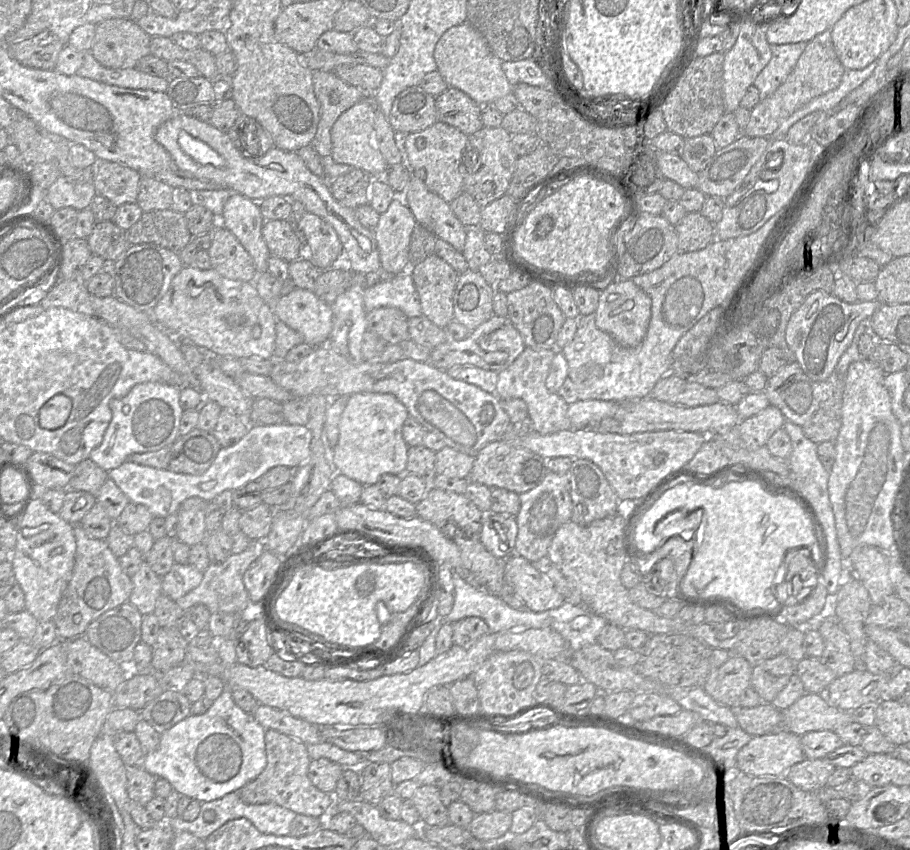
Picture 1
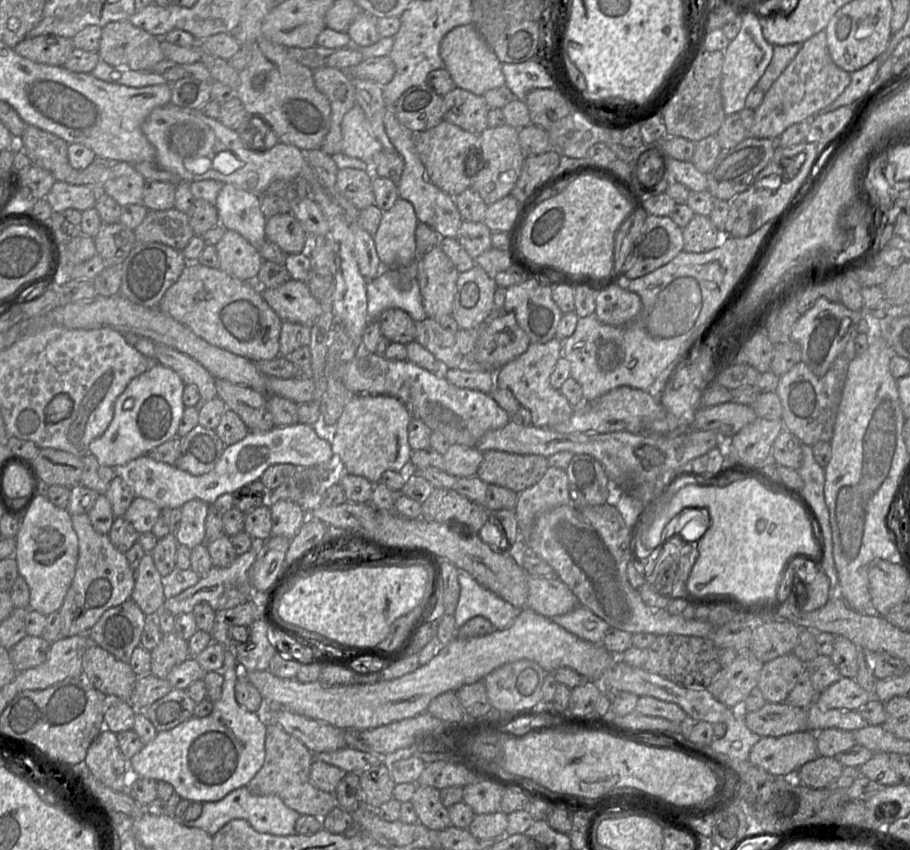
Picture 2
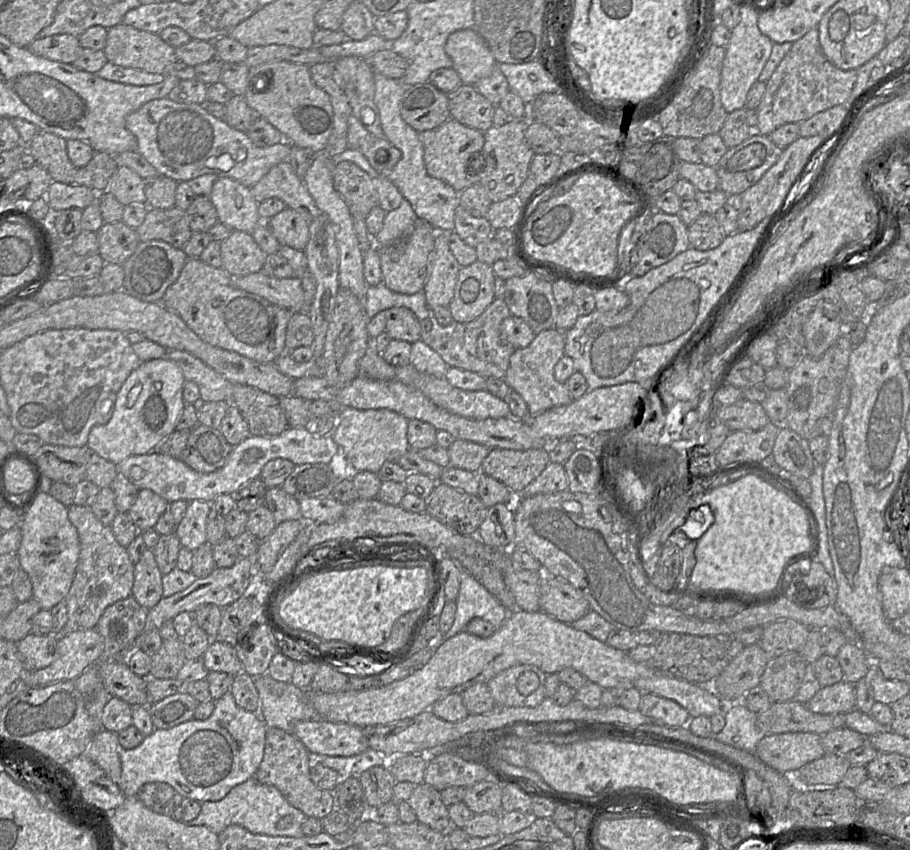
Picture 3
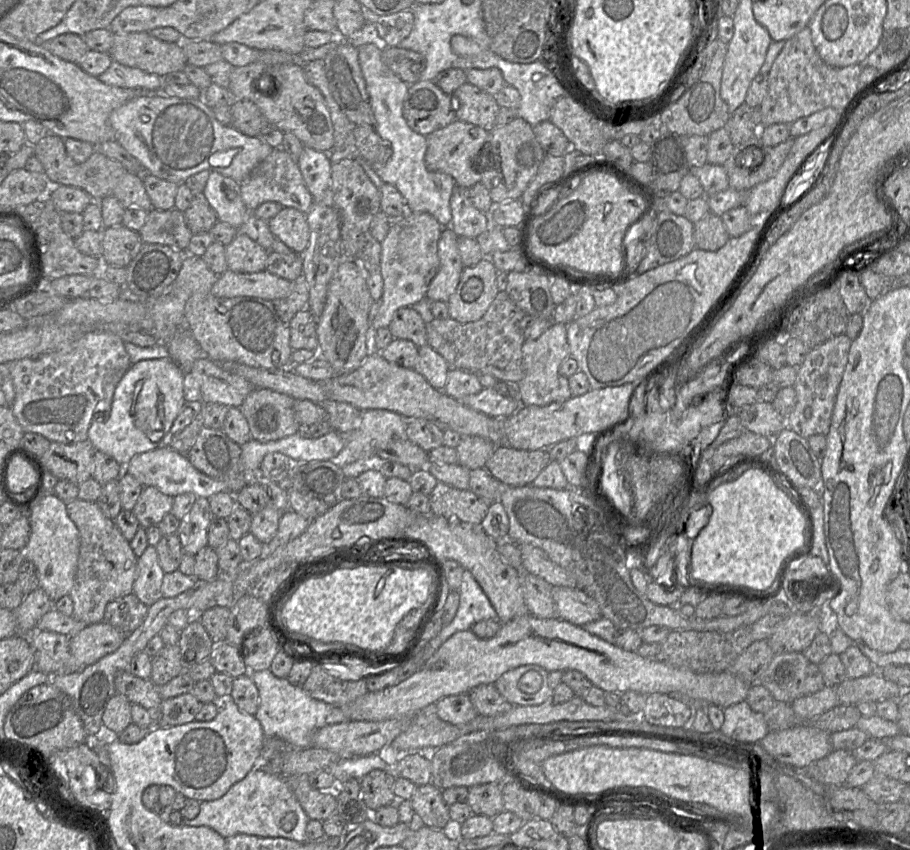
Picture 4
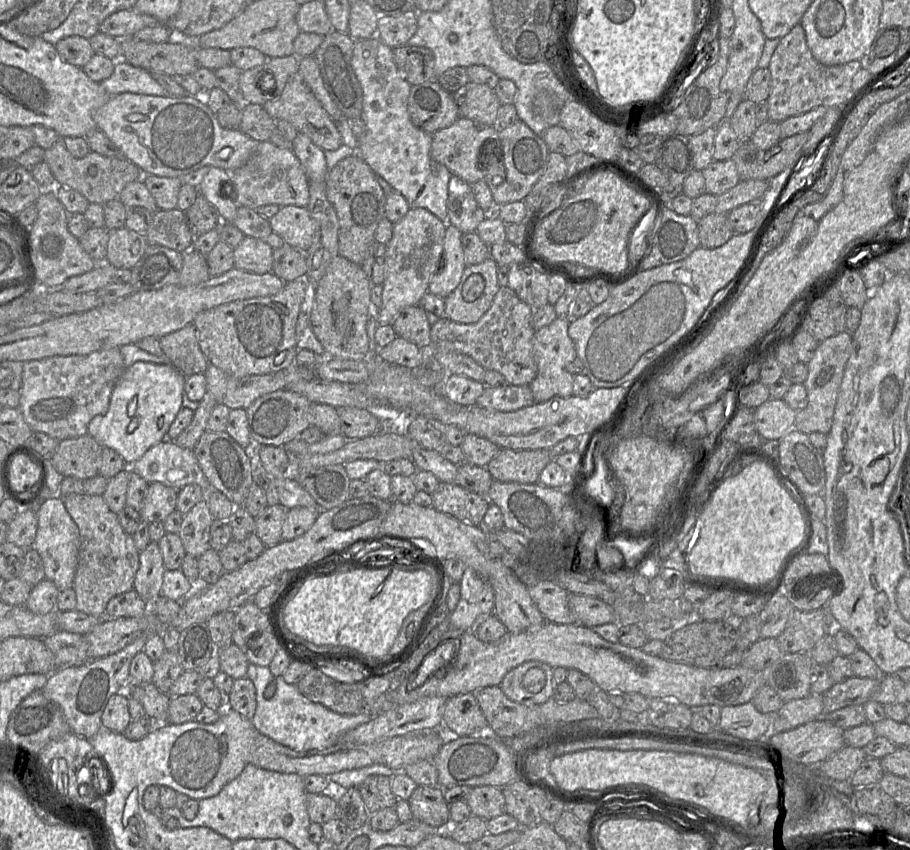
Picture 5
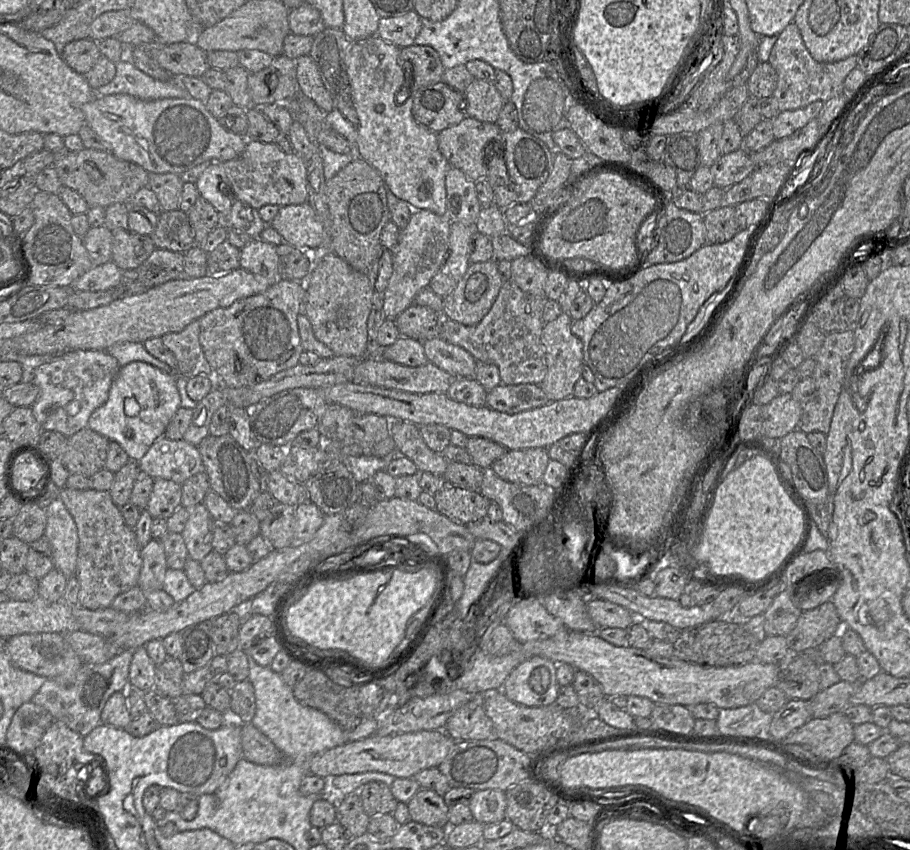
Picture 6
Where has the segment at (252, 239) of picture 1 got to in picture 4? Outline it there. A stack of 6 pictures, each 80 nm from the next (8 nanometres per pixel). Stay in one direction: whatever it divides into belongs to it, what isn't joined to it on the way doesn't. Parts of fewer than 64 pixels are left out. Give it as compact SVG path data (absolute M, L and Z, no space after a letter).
M212 171L202 193L215 210L218 221L241 228L250 211L242 200L239 182Z

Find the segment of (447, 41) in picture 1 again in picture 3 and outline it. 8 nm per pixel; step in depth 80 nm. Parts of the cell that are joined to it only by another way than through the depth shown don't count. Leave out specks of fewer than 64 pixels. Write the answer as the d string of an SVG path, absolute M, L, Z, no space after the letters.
M474 28L450 34L445 43L445 52L463 84L474 85L490 76L496 68L494 56Z

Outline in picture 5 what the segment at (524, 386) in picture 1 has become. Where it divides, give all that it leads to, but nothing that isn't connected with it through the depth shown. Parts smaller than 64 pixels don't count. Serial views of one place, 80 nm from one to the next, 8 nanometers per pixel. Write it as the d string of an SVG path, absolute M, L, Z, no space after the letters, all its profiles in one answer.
M557 317L551 324L536 331L532 338L537 375L528 386L532 391L535 403L546 402L555 396L573 395L574 376L566 370L566 366L577 358L577 353L574 342L568 335L569 323L568 317Z

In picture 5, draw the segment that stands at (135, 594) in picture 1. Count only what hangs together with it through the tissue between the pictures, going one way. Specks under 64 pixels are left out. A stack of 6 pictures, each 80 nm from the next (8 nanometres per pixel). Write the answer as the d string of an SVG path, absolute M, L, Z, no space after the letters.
M150 542L147 548L140 552L139 568L134 579L134 590L144 601L149 603L149 610L150 603L161 595L165 571L166 568L158 543Z

